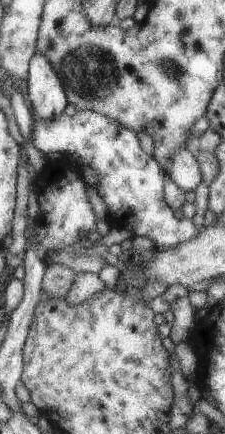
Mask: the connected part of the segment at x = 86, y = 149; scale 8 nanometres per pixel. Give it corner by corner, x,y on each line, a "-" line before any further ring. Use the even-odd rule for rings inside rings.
76,110
70,117
62,113
53,119
37,119
32,123
30,141
34,148
42,152
47,157
52,157
54,153
65,153
80,157
92,170
97,173
99,185
96,187
98,194
106,205
107,222
111,228
128,227
134,236
149,239
155,248
174,247
181,242
189,241
200,234
202,230
190,219
176,219
173,210
168,207
163,199
163,184
166,181
165,173
155,158
146,155
134,132
123,127
119,122
113,121
104,115
92,112
91,110

